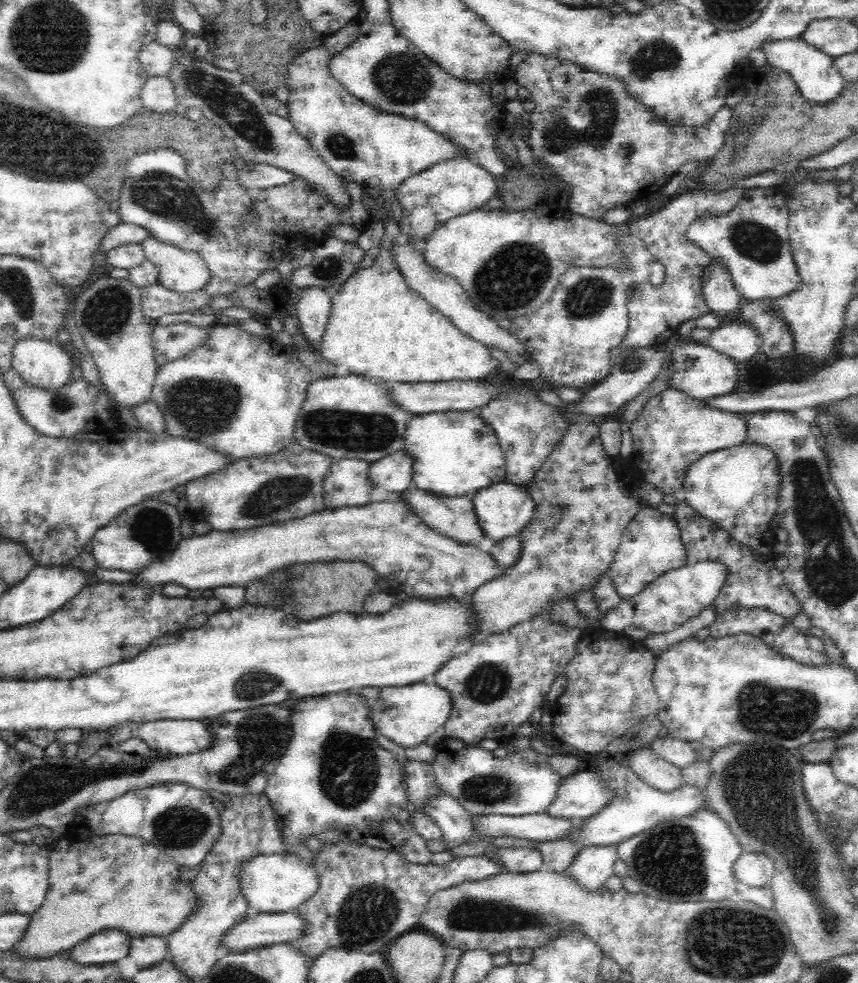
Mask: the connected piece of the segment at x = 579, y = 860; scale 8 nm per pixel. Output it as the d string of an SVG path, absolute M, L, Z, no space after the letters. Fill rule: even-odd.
M588 845L576 852L564 875L568 875L579 888L587 892L600 892L613 874L616 859L615 846Z

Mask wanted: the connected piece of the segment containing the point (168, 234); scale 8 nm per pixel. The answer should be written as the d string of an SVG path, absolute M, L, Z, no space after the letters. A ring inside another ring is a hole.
M160 148L132 156L124 168L124 182L120 190L120 207L117 211L120 223L130 223L142 225L151 232L152 237L176 245L178 248L197 252L212 273L211 282L202 290L194 293L172 293L165 292L160 286L150 286L141 289L142 310L144 316L151 323L164 316L164 314L178 314L183 312L200 312L198 308L208 304L210 298L214 296L224 296L232 292L238 284L253 284L260 276L264 268L273 265L270 255L242 246L236 237L236 224L240 222L242 216L246 216L249 207L252 205L252 193L246 192L236 181L237 168L232 161L226 160L220 166L220 182L214 190L204 190L188 173L186 161L179 152L174 152L172 148Z

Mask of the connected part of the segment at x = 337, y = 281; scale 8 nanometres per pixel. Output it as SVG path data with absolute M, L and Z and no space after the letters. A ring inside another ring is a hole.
M328 236L316 246L312 262L293 268L288 280L301 290L308 286L338 288L347 278L360 270L360 263L364 260L365 254L366 251L354 242Z

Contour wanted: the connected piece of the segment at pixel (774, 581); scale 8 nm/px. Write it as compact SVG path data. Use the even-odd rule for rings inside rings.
M683 497L679 498L674 507L673 519L681 530L681 540L688 553L688 565L694 565L702 560L718 560L727 566L726 584L720 589L714 602L718 614L730 608L767 608L791 620L798 612L803 612L796 597L786 588L783 572L774 567L772 558L755 553L748 546L733 540L728 531L692 510Z

